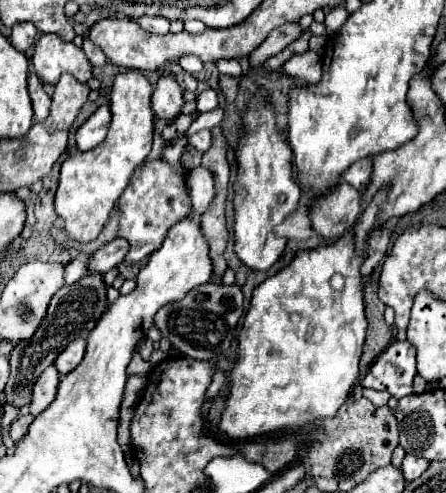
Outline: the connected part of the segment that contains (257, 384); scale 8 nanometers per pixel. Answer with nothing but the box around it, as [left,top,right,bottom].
[220,233,366,439]

